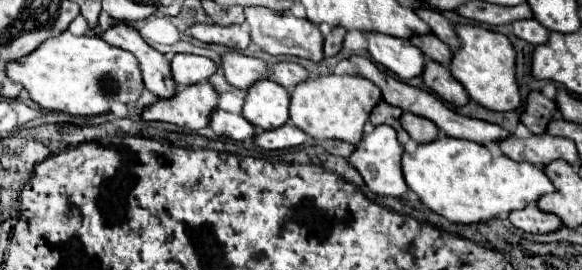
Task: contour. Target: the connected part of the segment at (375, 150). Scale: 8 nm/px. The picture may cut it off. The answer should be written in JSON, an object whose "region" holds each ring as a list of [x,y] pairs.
{"region":[[[375,126],[375,130],[371,134],[363,136],[363,142],[359,142],[357,150],[351,154],[349,162],[359,170],[359,174],[363,176],[365,184],[369,186],[371,192],[379,194],[379,196],[395,196],[401,198],[407,192],[407,184],[401,172],[401,156],[403,156],[403,146],[397,140],[395,130],[391,130],[391,126]]]}

